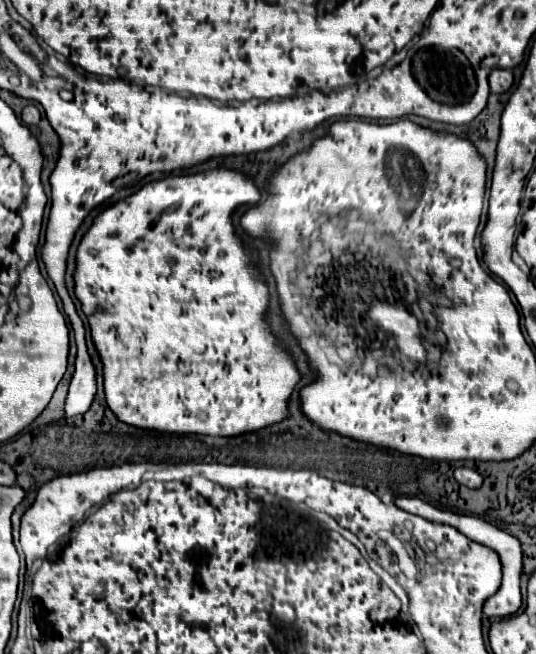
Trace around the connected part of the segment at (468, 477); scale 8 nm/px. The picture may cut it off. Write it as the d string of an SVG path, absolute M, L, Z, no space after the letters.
M460 466L460 468L456 468L454 474L456 474L456 482L462 486L468 486L468 488L480 488L482 486L482 476L472 468Z

